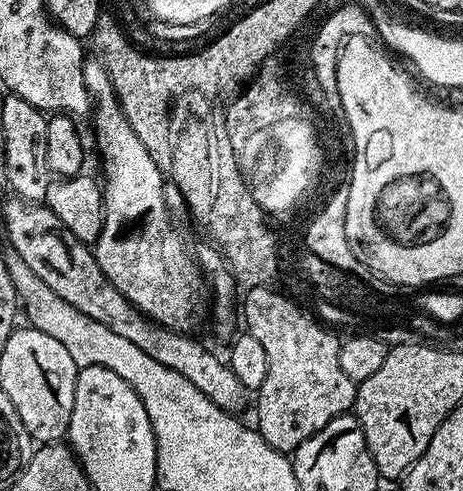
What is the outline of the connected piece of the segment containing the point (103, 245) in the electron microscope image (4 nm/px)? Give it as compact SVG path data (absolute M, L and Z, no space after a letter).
M90 57L83 62L84 69L84 85L88 89L90 98L92 100L92 120L94 119L94 135L98 138L98 151L102 154L102 171L106 174L106 183L104 179L104 206L106 208L106 220L102 226L100 237L92 245L92 250L96 261L100 265L100 269L108 277L108 281L112 281L112 285L116 285L116 289L120 289L120 293L124 293L124 297L130 304L135 307L137 311L142 311L154 320L156 323L162 323L166 327L173 327L175 329L194 329L190 327L198 327L202 323L202 318L208 315L208 283L204 278L204 272L198 266L195 256L190 255L182 248L182 239L178 236L178 231L174 228L174 223L170 220L170 211L166 208L166 191L162 188L164 184L164 176L160 168L156 165L156 161L152 161L152 157L148 153L148 149L144 149L143 141L140 141L136 133L133 132L132 125L129 124L128 117L125 116L124 109L120 105L120 101L114 92L112 85L112 77L108 77L108 69L102 64L101 59L97 57Z

